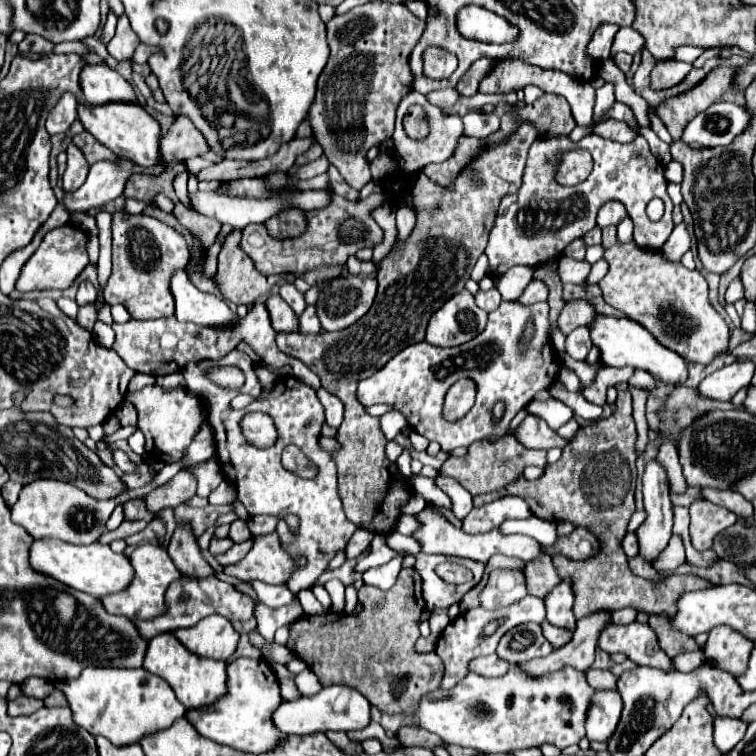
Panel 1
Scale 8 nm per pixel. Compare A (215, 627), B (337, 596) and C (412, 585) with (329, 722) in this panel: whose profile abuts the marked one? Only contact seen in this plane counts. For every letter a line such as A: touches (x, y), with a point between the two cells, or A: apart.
A: apart
B: apart
C: touches (350, 687)

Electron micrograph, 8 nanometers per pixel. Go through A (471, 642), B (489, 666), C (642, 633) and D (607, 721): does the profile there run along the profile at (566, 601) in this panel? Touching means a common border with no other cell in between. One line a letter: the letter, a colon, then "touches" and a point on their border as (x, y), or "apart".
A: touches (544, 607)
B: apart
C: apart
D: apart

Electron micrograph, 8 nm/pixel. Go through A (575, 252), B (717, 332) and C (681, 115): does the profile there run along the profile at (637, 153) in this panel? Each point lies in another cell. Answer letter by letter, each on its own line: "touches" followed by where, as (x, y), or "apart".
A: touches (570, 242)
B: touches (643, 247)
C: apart

